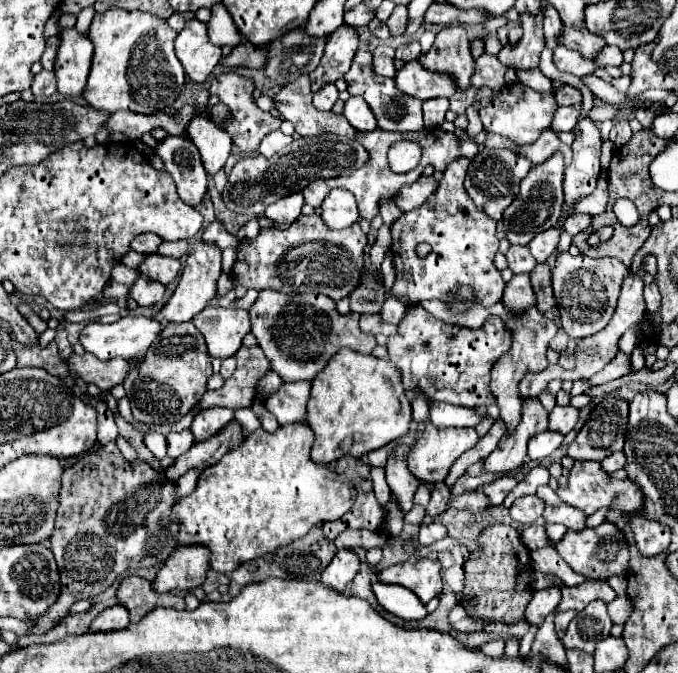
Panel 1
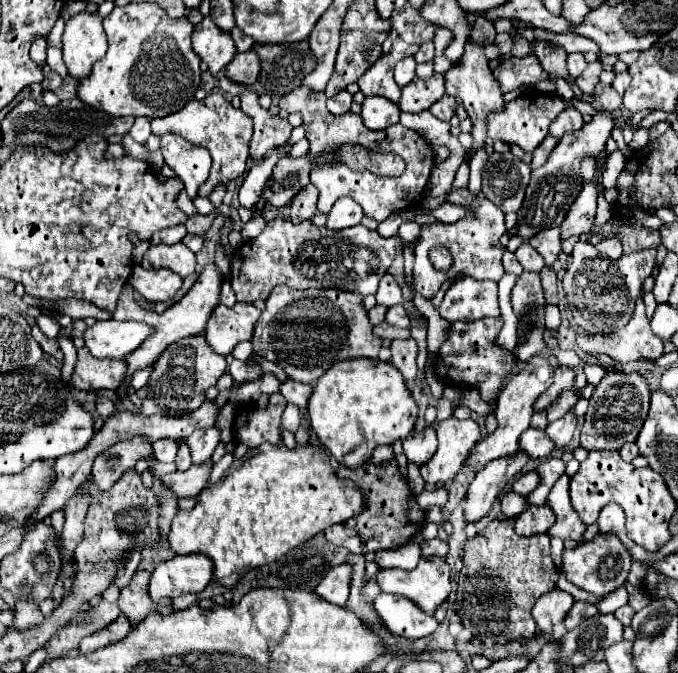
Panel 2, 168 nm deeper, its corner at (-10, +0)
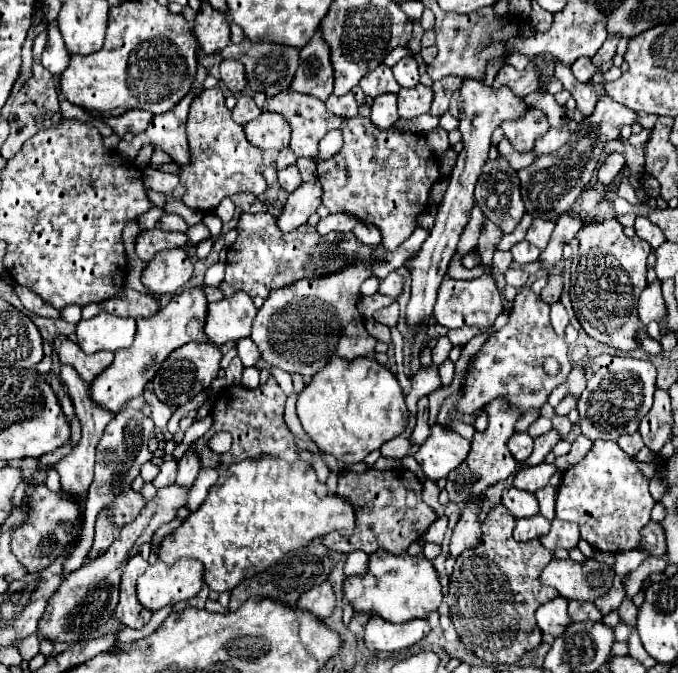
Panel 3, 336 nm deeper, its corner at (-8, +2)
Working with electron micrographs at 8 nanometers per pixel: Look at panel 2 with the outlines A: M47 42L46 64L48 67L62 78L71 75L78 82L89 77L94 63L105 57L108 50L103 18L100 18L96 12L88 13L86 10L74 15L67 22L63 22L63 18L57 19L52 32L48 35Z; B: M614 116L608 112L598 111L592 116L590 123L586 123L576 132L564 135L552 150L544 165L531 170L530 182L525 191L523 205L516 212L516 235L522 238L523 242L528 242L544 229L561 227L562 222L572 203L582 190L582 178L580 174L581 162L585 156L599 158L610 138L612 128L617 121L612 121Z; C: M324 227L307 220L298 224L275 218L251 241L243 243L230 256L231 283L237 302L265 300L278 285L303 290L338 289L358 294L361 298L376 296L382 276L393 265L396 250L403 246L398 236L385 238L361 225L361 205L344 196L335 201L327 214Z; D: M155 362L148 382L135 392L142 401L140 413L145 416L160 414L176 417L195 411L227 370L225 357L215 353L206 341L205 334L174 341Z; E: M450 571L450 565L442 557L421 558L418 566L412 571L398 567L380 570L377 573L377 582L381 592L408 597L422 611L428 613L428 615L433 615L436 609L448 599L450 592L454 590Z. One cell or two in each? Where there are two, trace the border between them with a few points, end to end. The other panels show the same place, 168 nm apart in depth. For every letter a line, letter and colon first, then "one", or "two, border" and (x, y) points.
A: two, border (65, 22), (61, 34), (62, 59), (69, 74)
B: one
C: two, border (359, 224), (339, 230), (333, 230), (324, 226)
D: one
E: one

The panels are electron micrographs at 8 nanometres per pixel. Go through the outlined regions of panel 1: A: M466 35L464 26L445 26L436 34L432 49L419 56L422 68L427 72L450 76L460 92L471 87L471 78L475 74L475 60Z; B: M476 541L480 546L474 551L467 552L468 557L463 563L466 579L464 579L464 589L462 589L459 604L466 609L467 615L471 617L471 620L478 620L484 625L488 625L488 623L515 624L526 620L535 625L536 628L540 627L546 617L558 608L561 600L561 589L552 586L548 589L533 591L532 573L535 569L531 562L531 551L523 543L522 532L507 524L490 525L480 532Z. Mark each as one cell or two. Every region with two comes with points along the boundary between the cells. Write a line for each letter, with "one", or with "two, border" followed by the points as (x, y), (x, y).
A: one
B: two, border (533, 591), (524, 609), (525, 619)

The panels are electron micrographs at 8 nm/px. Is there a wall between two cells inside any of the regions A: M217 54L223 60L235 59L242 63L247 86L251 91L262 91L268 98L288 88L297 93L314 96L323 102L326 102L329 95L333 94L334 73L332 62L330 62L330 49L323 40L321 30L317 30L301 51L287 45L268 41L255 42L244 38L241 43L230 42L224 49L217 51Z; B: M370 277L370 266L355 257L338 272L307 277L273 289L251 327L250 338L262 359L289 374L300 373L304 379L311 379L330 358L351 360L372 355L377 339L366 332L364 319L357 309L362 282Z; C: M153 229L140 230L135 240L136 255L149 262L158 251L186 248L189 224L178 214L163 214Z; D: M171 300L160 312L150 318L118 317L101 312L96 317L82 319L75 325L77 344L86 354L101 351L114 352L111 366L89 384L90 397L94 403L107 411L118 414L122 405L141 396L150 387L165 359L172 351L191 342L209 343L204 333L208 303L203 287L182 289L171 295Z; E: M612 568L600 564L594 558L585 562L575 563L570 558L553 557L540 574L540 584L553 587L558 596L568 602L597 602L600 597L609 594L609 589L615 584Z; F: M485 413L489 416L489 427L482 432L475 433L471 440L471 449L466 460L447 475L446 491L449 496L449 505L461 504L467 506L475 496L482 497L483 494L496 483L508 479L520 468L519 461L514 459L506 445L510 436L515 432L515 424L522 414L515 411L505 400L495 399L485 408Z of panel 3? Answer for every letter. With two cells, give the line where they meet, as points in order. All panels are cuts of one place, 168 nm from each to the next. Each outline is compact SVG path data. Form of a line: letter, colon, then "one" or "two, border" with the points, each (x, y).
A: two, border (299, 51), (297, 67), (289, 83), (289, 88)
B: one
C: two, border (156, 228), (178, 230), (185, 233)
D: two, border (135, 319), (136, 329), (131, 345), (128, 348), (119, 348), (114, 352)
E: one
F: one

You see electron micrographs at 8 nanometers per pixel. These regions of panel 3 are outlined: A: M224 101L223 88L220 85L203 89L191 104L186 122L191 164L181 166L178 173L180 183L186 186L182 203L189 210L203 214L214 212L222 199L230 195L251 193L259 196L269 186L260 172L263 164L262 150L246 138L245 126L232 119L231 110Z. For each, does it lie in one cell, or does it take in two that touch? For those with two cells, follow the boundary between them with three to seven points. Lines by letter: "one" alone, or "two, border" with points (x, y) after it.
A: one

